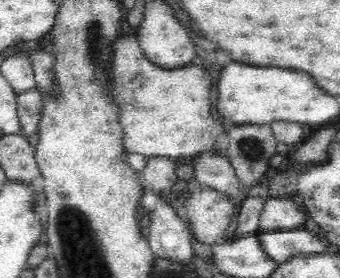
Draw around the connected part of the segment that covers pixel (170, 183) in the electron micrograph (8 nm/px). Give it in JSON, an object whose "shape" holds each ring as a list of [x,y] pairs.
{"shape":[[[159,156],[145,157],[145,161],[142,185],[156,194],[170,191],[178,181],[175,173],[178,161]]]}

